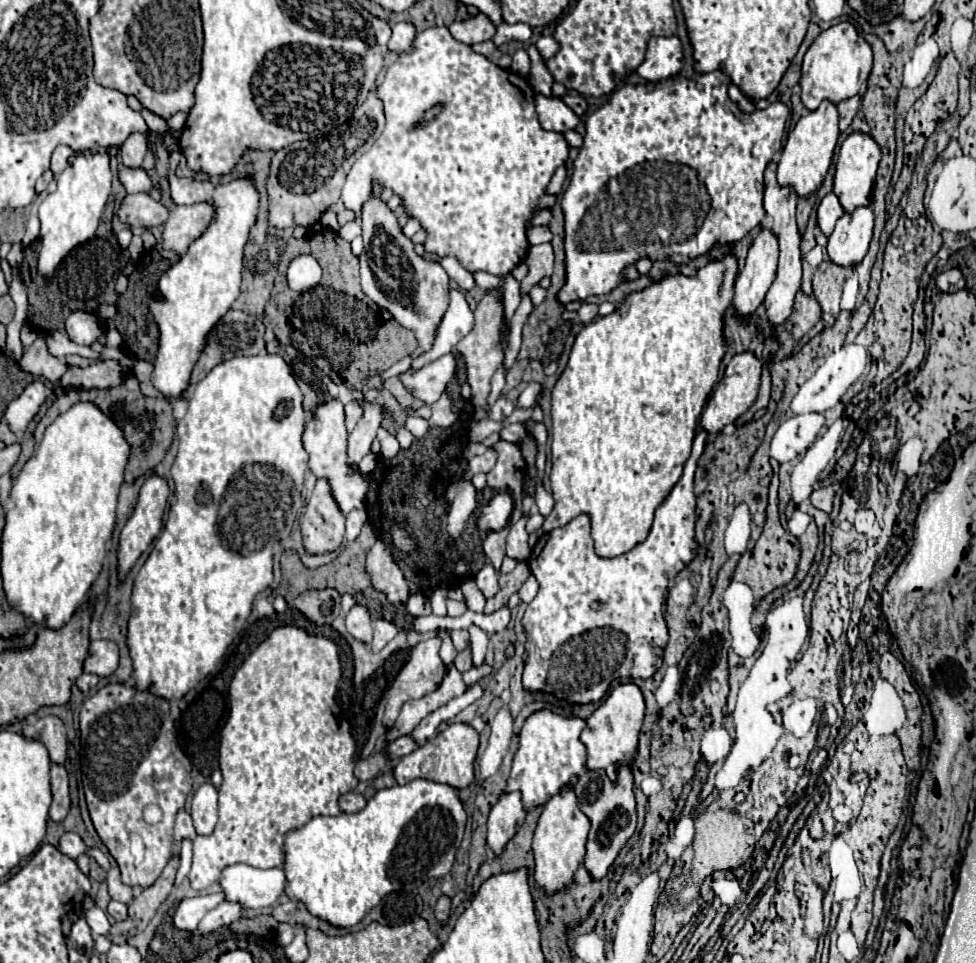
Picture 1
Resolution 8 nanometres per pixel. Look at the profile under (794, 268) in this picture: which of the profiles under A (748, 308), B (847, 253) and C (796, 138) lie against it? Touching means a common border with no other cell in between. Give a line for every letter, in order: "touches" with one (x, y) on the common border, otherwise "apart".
A: touches (776, 264)
B: apart
C: touches (784, 185)

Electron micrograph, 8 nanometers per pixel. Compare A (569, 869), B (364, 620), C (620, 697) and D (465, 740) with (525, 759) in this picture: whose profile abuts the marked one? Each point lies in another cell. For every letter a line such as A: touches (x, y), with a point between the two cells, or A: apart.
A: touches (557, 792)
B: apart
C: touches (584, 745)
D: apart

